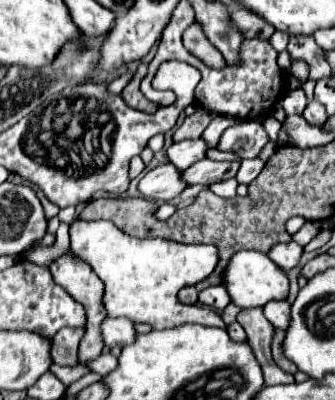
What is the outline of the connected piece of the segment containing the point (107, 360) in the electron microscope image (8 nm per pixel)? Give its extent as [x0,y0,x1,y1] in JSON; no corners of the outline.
[88,352,116,376]

